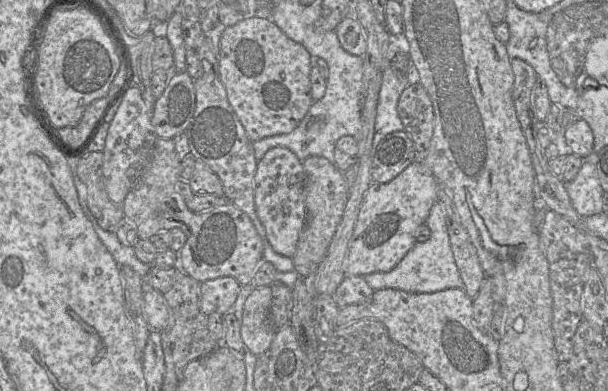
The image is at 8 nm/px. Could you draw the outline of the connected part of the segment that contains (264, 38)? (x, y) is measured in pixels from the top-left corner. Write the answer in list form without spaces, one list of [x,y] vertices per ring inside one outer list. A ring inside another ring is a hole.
[[[245,16],[227,27],[219,46],[220,79],[227,98],[252,142],[293,131],[311,104],[311,55],[287,37],[269,16]]]

